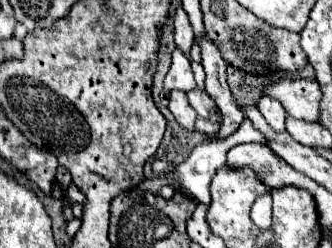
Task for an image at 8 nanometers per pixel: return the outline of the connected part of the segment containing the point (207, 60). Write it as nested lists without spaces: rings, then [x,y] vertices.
[[[196,37],[196,43],[202,47],[202,67],[206,71],[206,93],[214,99],[216,107],[224,115],[224,123],[218,132],[210,135],[210,139],[223,139],[234,133],[244,121],[244,113],[240,111],[228,83],[226,83],[226,67],[228,63],[222,59],[218,47],[208,37]]]

